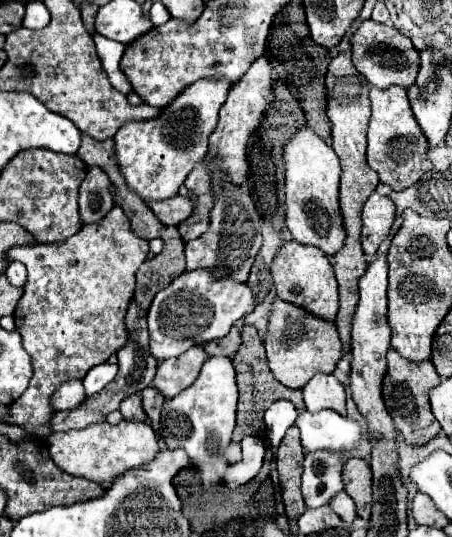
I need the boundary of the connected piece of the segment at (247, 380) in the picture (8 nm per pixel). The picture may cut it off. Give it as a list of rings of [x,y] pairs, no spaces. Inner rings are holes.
[[[245,326],[243,332],[243,344],[241,350],[237,352],[233,364],[237,370],[237,386],[239,386],[239,410],[237,410],[237,426],[233,432],[233,440],[241,442],[245,436],[257,436],[261,438],[265,434],[265,422],[263,422],[263,414],[265,410],[275,402],[275,400],[291,400],[299,412],[305,410],[305,404],[301,400],[301,390],[291,390],[285,388],[281,382],[275,380],[275,376],[271,374],[269,366],[267,366],[267,358],[265,358],[265,348],[263,342],[257,334],[257,330],[253,326]]]

